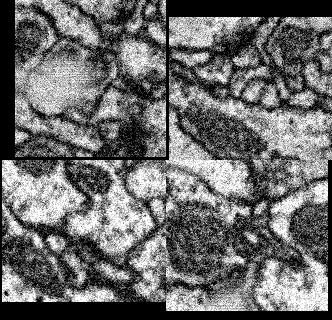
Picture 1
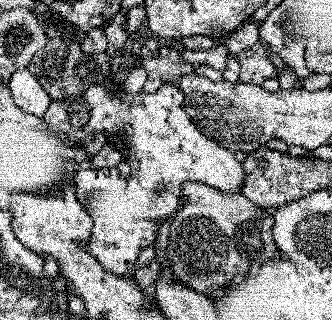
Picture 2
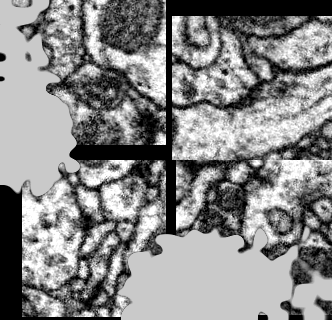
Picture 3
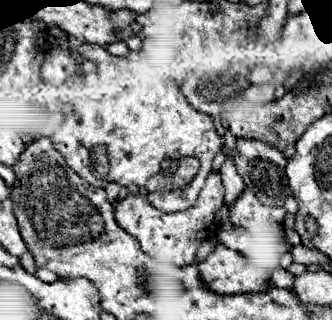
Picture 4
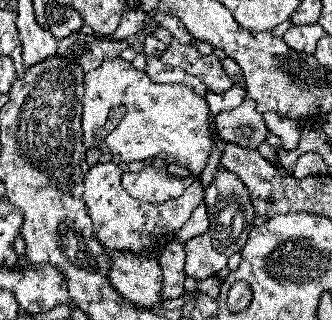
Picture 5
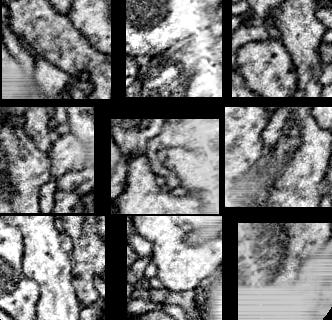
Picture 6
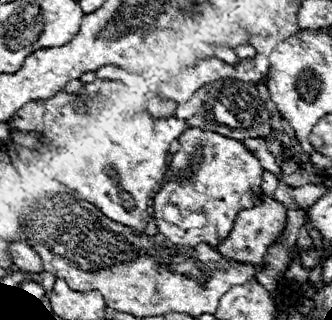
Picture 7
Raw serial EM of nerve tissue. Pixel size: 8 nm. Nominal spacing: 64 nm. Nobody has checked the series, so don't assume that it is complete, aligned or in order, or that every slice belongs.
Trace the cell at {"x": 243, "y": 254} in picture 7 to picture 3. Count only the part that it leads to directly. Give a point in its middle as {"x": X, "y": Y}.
{"x": 310, "y": 47}

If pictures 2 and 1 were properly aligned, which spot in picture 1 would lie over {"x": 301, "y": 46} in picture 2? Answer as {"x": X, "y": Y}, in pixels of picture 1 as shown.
{"x": 304, "y": 62}

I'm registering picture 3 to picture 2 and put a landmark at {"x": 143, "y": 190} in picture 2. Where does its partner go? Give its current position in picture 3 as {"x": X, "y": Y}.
{"x": 193, "y": 46}

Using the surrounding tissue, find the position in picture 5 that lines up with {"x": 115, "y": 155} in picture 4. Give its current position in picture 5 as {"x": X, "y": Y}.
{"x": 120, "y": 124}

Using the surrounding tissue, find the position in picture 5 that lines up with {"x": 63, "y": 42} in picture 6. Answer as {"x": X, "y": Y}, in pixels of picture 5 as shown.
{"x": 322, "y": 200}

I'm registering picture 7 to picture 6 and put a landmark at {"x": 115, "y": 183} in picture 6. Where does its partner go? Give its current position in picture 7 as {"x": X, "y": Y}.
{"x": 160, "y": 100}

